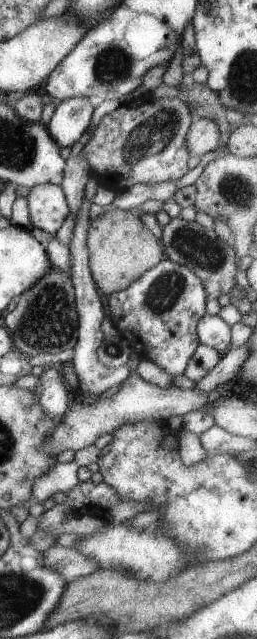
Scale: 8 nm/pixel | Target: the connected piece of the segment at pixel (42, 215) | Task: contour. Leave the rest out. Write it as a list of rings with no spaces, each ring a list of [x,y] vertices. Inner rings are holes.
[[[41,184],[29,195],[34,225],[52,234],[58,234],[72,214],[66,189],[59,184]]]

